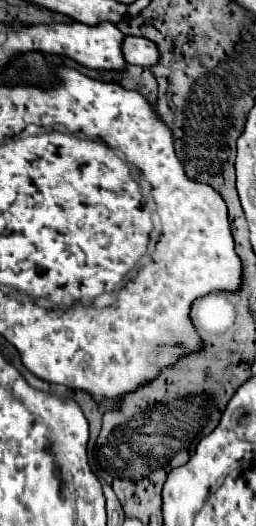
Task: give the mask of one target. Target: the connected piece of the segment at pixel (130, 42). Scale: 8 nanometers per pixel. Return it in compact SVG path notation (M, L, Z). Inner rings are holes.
M125 37L123 39L123 57L131 65L141 65L141 67L151 67L155 65L157 59L157 45L145 37Z

